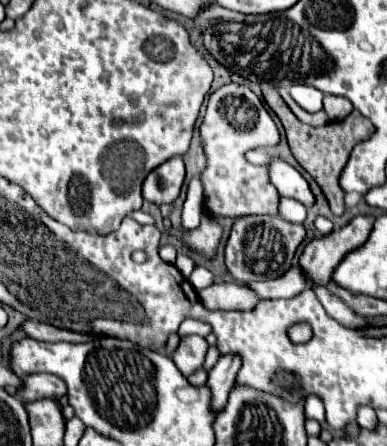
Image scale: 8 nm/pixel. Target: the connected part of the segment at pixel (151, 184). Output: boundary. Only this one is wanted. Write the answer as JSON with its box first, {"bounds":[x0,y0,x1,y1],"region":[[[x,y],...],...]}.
{"bounds":[142,156,184,206],"region":[[[176,156],[160,164],[146,176],[142,184],[142,196],[158,206],[172,204],[180,194],[182,182],[184,182],[184,162],[180,156]]]}

